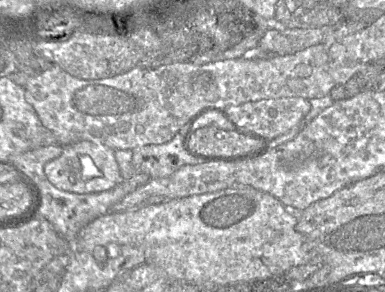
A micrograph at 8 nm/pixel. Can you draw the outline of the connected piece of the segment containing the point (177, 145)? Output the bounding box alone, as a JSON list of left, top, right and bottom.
[132,126,203,178]

